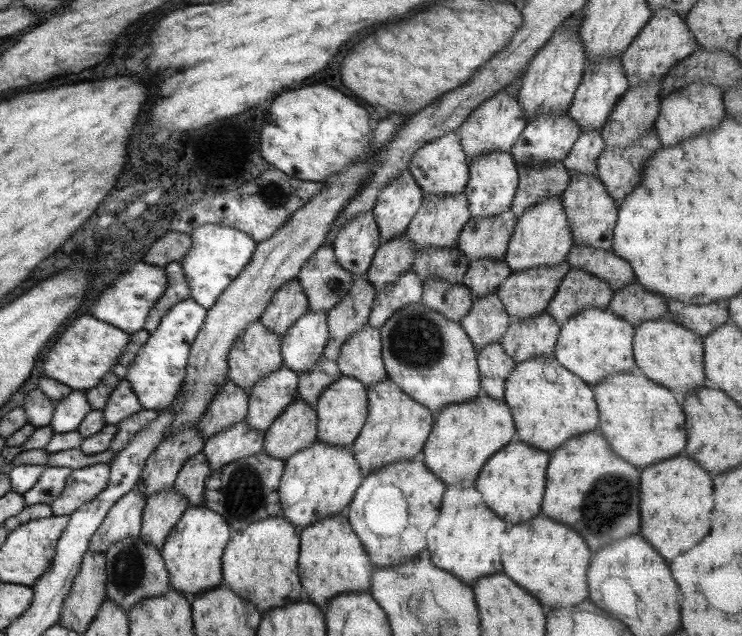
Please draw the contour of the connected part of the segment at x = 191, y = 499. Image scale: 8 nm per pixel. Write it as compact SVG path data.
M202 452L185 459L175 477L174 487L177 493L181 493L187 499L189 507L203 504L205 479L210 472L207 459Z

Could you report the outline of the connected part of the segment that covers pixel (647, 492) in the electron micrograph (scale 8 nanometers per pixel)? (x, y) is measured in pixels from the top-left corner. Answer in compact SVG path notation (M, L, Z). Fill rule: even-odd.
M675 456L671 460L663 460L641 469L639 488L641 488L639 534L665 560L671 560L677 554L687 552L707 534L709 530L707 514L711 510L711 476L703 468L699 468L693 460L685 456Z

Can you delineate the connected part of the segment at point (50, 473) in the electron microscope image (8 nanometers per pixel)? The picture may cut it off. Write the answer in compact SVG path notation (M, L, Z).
M49 466L37 478L35 485L22 494L27 506L34 504L50 505L65 487L65 477L71 469L61 466Z

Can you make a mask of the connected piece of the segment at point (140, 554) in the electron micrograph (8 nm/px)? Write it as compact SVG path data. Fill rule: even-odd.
M123 538L111 544L104 552L106 571L106 598L111 599L129 613L131 607L142 598L157 597L169 589L168 573L160 550L146 544L141 538Z

